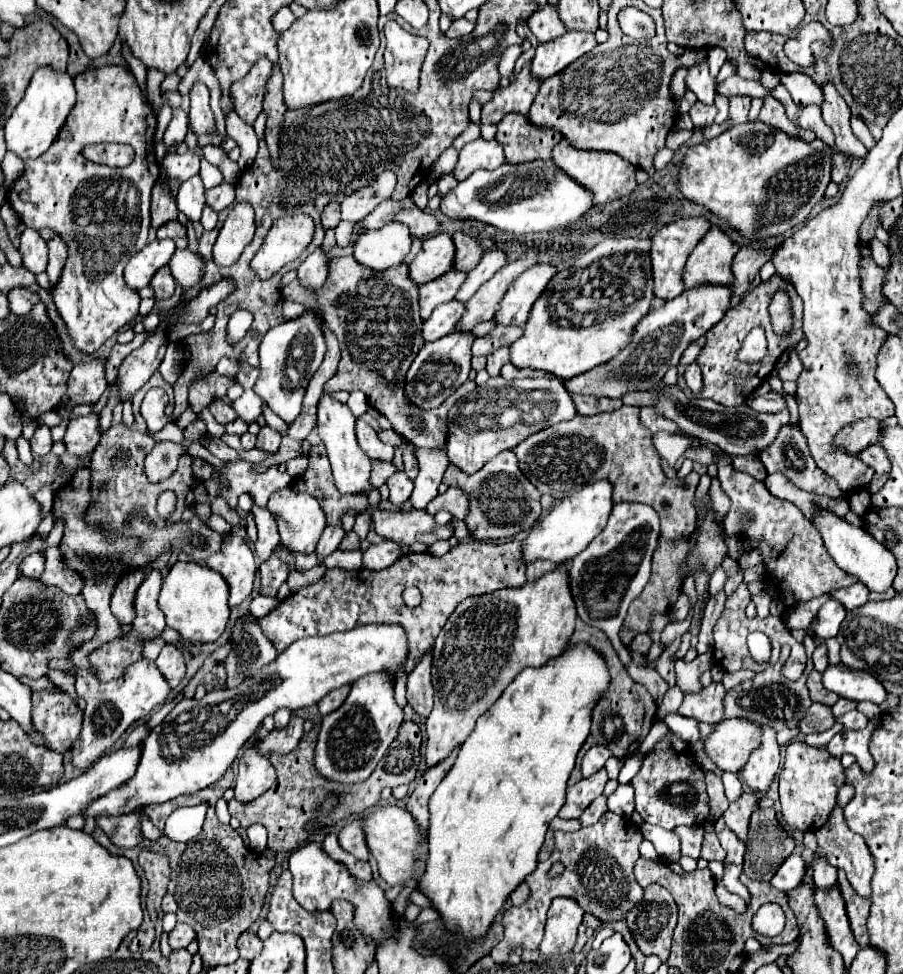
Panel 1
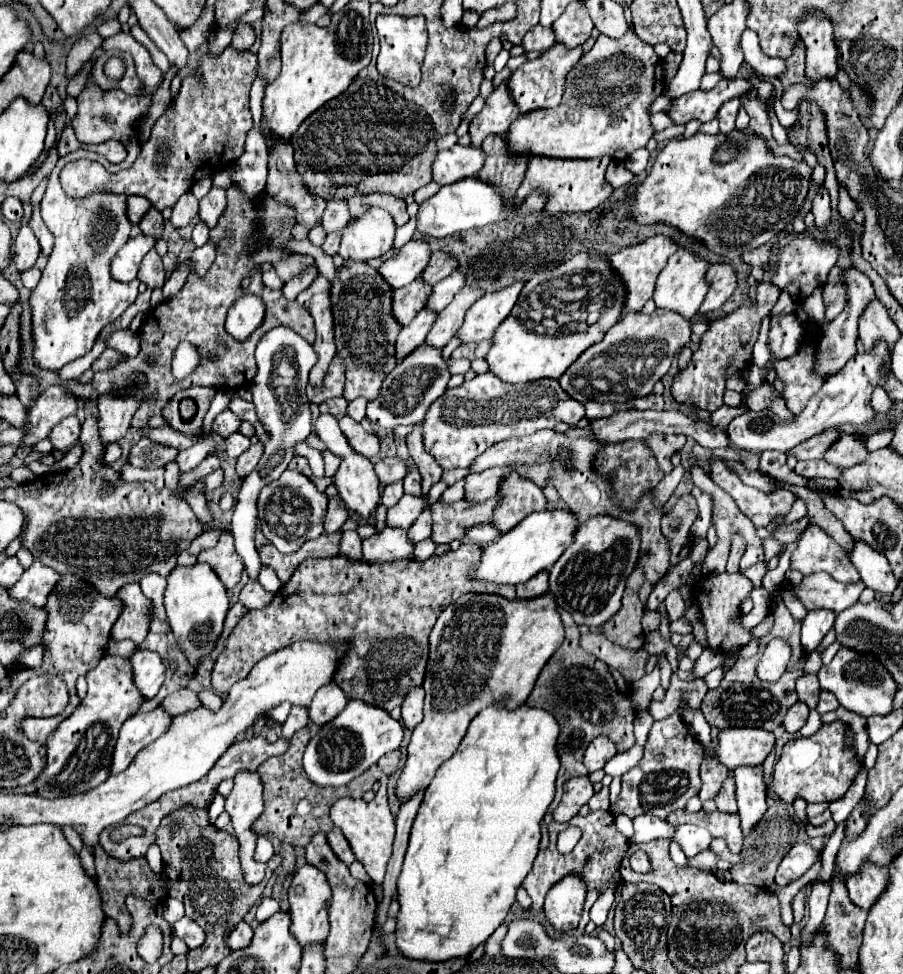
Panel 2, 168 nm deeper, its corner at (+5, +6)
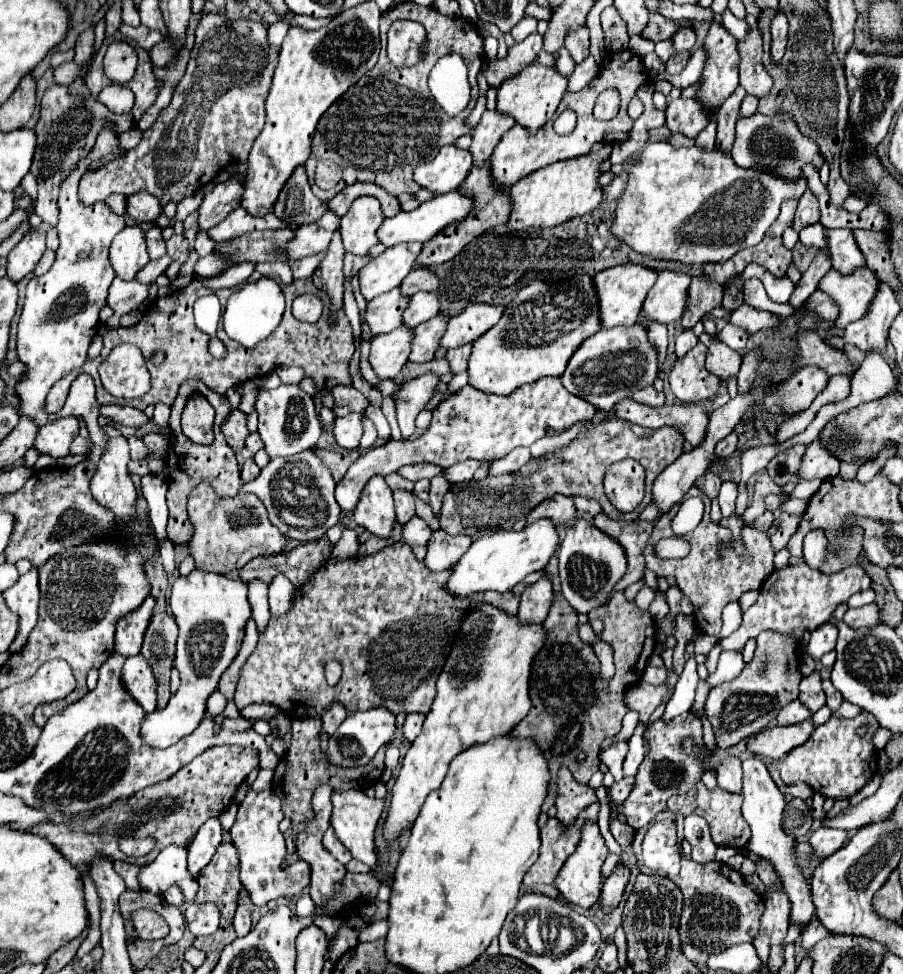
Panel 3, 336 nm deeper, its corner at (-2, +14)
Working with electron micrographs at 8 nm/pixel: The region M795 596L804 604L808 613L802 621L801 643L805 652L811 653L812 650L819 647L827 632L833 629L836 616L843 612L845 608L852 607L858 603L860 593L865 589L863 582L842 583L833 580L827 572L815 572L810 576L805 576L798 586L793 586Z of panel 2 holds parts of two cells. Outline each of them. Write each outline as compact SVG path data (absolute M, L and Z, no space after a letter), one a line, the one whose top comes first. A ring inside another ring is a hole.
M815 572L815 574L805 576L803 581L792 589L806 610L827 609L838 615L845 608L858 603L865 584L861 581L837 582L827 572Z
M827 609L808 611L801 627L801 643L805 652L811 653L819 647L820 641L833 629L836 616L837 614Z

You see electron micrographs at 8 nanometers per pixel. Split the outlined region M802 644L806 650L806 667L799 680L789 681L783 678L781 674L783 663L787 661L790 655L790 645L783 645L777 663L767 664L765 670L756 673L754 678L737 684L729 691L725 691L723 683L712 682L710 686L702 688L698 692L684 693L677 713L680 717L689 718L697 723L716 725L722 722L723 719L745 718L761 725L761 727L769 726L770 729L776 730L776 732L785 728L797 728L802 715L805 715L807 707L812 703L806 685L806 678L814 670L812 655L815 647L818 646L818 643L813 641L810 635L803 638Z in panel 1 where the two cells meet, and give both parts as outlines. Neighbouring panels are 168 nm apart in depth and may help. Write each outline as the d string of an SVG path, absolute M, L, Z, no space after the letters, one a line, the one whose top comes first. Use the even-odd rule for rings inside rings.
M810 635L803 638L802 644L806 650L806 667L799 680L789 681L783 678L781 674L783 663L787 661L790 655L790 645L783 645L777 663L767 664L765 670L756 673L754 678L745 680L731 690L726 691L722 703L723 719L745 718L761 725L761 727L769 726L770 729L776 730L776 732L785 728L797 728L802 715L805 715L807 707L812 703L806 685L806 678L814 670L812 655L815 647L818 646L818 643L813 641Z
M712 682L710 686L695 693L684 693L677 713L697 723L716 725L723 721L723 697L726 691L723 683Z

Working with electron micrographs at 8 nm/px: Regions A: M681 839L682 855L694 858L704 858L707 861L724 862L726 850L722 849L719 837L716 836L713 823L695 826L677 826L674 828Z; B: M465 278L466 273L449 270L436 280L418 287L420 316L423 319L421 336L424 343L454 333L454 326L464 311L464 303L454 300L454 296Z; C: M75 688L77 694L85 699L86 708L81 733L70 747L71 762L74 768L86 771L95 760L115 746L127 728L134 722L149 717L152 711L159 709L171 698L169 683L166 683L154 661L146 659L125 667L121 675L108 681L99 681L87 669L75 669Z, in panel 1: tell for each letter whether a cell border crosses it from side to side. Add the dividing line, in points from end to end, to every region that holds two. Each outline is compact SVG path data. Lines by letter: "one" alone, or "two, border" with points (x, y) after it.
A: two, border (704, 825), (703, 843), (699, 852), (700, 857)
B: two, border (453, 300), (450, 299), (440, 303), (423, 321)
C: one

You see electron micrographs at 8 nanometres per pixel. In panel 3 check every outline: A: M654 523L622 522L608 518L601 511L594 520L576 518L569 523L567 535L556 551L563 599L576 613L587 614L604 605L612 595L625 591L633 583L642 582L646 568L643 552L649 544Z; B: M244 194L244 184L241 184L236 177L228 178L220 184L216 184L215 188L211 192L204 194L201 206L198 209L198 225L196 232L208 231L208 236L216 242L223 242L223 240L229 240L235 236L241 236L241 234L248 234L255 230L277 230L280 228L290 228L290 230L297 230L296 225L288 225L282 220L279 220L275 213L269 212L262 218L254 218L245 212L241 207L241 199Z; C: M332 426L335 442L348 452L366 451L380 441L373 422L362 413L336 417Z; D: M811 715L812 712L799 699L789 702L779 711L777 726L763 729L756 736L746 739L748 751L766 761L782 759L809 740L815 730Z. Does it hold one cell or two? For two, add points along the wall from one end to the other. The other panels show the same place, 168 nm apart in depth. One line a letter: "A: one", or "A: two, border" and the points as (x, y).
A: two, border (593, 521), (600, 531), (612, 537), (625, 552), (626, 569), (605, 597), (605, 601)
B: two, border (239, 205), (223, 218), (207, 230)
C: two, border (363, 414), (360, 419), (363, 432), (360, 436), (358, 449)
D: two, border (810, 716), (808, 715), (798, 723), (777, 726)

